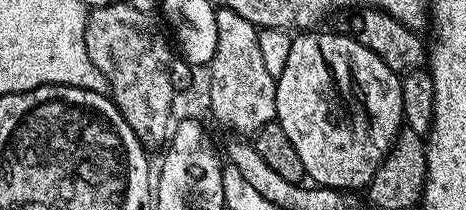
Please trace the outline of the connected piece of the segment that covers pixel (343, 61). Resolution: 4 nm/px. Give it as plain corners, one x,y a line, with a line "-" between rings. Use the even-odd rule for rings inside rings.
308,30
293,39
290,58
286,58
286,70
276,77
275,123
286,130
286,138
290,138
294,150
298,150
298,158
302,158
304,175
313,185
364,190
404,123
400,76
354,37
320,31
324,30

